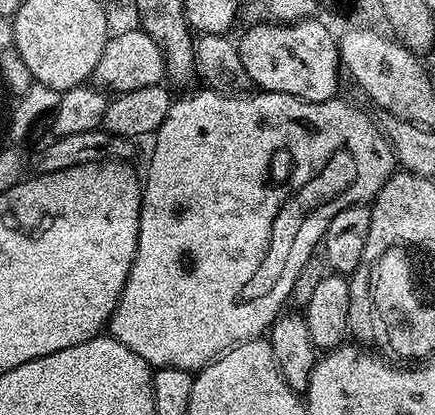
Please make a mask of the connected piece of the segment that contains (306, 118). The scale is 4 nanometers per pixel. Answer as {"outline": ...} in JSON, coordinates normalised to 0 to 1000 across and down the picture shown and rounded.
{"outline":[[[474,214],[448,234],[402,241],[393,251],[377,296],[349,330],[354,361],[345,369],[336,427],[331,417],[313,614],[285,701],[248,776],[251,810],[313,846],[313,855],[322,855],[322,865],[349,884],[453,894],[533,834],[600,814],[618,795],[651,752],[648,733],[669,723],[680,663],[690,663],[699,634],[708,634],[708,624],[724,612],[729,600],[722,598],[743,588],[754,537],[800,499],[857,487],[887,434],[910,414],[910,381],[897,333],[874,301],[869,311],[867,296],[837,265],[786,241],[694,243],[660,224],[609,219],[584,219],[577,234],[517,234],[492,214]]]}

